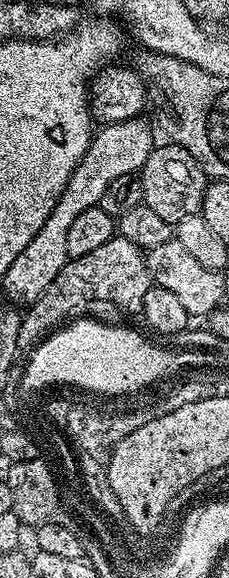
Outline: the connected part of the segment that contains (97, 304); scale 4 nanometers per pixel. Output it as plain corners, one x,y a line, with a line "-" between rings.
119,236
106,240
106,244
101,244
87,256
70,258
41,298
23,311
18,344
21,348
35,347
69,320
99,315
96,313
107,306
124,314
139,315
144,308
146,292
153,284
145,251

